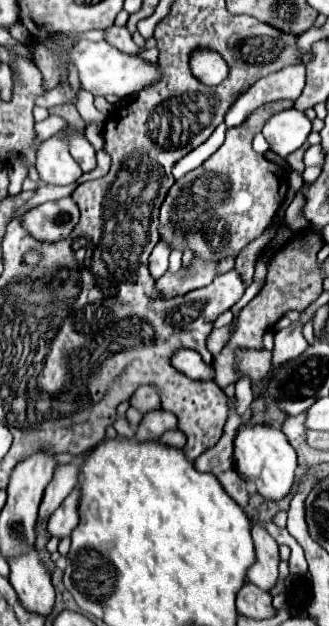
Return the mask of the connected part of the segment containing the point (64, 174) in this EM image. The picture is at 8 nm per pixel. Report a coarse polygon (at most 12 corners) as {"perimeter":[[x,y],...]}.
{"perimeter":[[68,124],[36,152],[44,184],[66,186],[82,176],[68,152],[70,136],[84,130]]}

